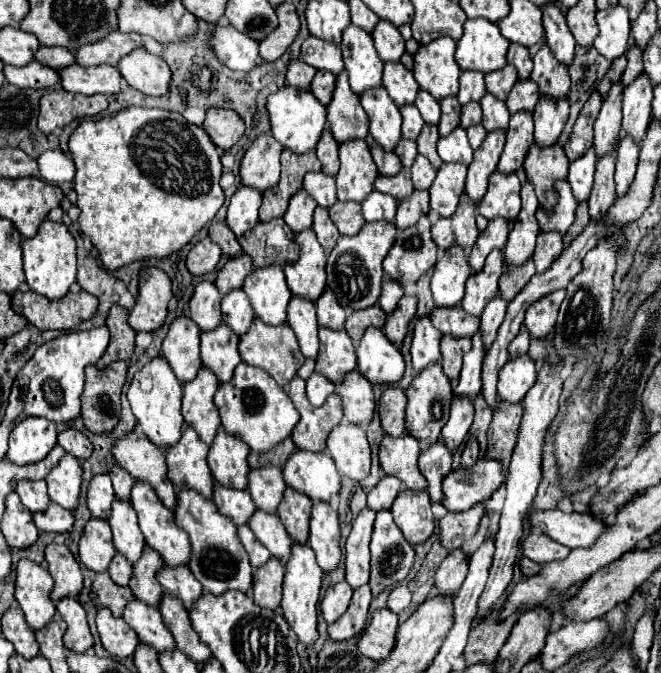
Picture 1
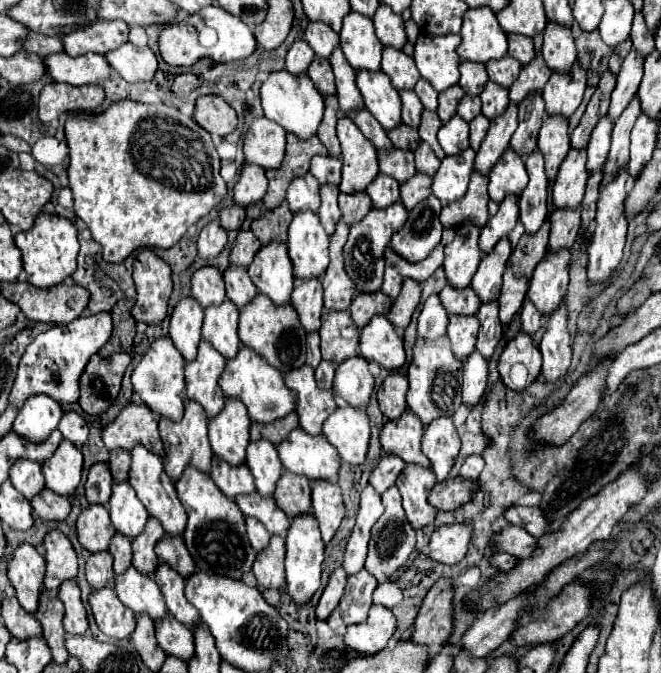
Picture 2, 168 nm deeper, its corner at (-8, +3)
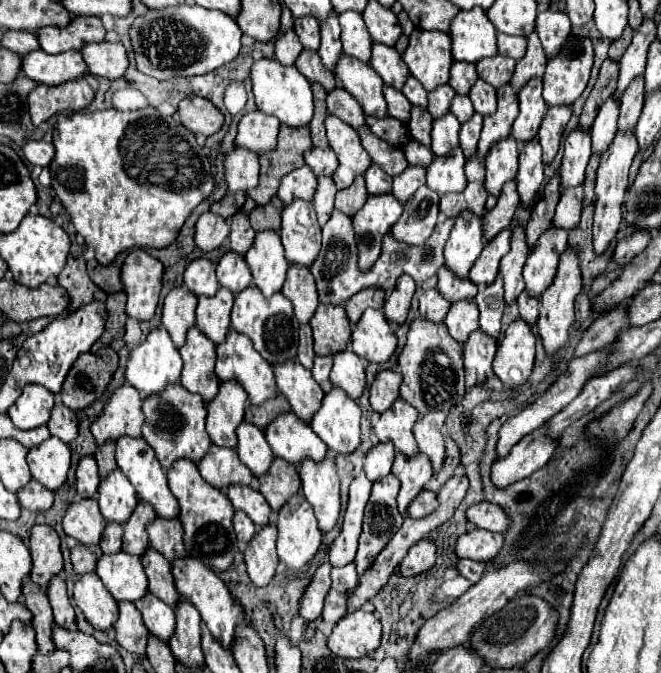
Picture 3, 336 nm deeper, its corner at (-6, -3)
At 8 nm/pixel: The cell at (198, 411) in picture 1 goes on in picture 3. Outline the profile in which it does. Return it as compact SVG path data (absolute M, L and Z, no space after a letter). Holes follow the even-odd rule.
M197 327L189 329L187 343L179 349L183 357L181 385L187 391L197 393L209 403L219 391L219 379L213 371L215 367L215 343L207 339Z

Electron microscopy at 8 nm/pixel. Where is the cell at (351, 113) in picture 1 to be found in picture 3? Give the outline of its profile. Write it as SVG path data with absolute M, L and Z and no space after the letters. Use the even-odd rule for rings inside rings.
M329 15L329 19L325 19L321 23L321 49L319 49L319 57L323 61L323 65L329 71L335 71L337 67L337 59L341 57L341 41L339 41L339 21L337 15Z

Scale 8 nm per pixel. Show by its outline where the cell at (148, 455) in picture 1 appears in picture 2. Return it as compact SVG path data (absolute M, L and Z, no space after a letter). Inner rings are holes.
M129 403L119 415L103 427L103 443L107 449L127 449L145 445L159 457L163 457L163 443L159 441L157 417L145 403Z

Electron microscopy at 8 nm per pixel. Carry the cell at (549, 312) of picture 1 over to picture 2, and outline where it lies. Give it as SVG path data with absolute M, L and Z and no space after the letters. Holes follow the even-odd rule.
M559 249L555 253L547 251L531 275L527 297L535 303L535 307L543 315L559 307L559 301L567 293L569 259L571 259L569 249Z

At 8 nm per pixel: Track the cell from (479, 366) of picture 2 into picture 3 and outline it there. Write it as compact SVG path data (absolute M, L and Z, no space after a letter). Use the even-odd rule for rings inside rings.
M479 329L473 331L469 335L469 341L463 345L465 369L477 375L477 383L485 383L485 379L489 377L495 351L497 351L497 341Z

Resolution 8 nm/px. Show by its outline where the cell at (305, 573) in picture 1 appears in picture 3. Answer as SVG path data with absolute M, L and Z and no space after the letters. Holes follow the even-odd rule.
M301 491L281 507L277 529L279 561L291 571L303 569L317 555L323 533L319 531L313 509Z

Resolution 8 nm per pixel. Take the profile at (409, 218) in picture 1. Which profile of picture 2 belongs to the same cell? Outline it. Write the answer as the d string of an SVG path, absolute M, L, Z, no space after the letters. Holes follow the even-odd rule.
M415 173L411 179L401 183L399 193L403 205L407 209L413 209L419 201L423 201L423 197L431 195L431 177L427 177L425 173Z

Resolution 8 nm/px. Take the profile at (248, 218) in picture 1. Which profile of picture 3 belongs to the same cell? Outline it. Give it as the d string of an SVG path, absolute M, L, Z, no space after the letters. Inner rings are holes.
M235 147L233 153L225 159L225 179L231 193L257 187L259 183L259 157L251 151L245 151L243 147Z

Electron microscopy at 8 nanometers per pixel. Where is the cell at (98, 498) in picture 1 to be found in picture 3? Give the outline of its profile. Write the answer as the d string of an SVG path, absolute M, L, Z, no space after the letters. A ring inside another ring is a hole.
M83 457L79 461L79 467L77 467L77 493L83 497L83 499L91 499L95 497L97 493L97 487L101 483L101 477L99 477L99 467L97 467L97 461L93 457Z

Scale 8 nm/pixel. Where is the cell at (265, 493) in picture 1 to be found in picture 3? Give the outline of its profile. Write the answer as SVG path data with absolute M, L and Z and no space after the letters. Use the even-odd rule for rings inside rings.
M241 423L241 427L237 427L237 439L239 459L251 469L255 477L265 475L265 471L269 471L269 463L273 463L273 453L267 439L263 437L263 431L251 423Z

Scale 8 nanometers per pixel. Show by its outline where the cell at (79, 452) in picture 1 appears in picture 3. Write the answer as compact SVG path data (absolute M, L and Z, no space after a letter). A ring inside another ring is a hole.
M55 405L55 409L51 411L51 419L49 419L47 427L49 427L51 435L59 437L65 443L71 443L79 435L77 415L65 405Z

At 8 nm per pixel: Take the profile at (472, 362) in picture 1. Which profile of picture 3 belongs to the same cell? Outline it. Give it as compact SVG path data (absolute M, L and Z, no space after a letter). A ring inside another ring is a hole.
M499 277L493 285L483 287L477 297L475 303L479 307L481 313L481 329L485 329L485 333L489 333L493 339L499 337L499 329L501 329L501 315L505 311L505 301L503 301L503 279Z

